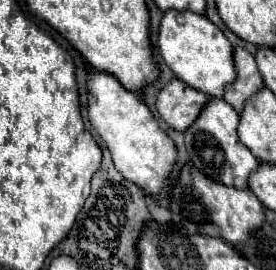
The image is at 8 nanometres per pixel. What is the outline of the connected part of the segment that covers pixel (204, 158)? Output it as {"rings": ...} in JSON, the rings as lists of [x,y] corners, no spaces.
{"rings":[[[208,98],[200,116],[184,132],[184,140],[186,140],[186,150],[188,150],[188,156],[190,156],[190,162],[200,172],[204,172],[208,178],[218,180],[226,186],[246,188],[246,180],[248,180],[250,172],[254,172],[260,162],[238,140],[238,134],[236,134],[238,120],[240,120],[238,112],[230,104],[226,104],[222,98]]]}

